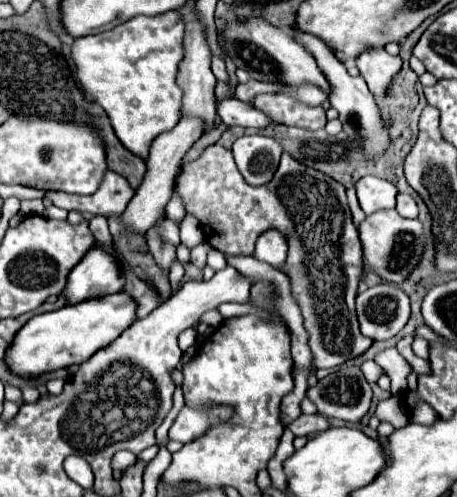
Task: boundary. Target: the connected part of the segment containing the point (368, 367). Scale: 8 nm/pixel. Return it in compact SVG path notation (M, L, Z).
M367 360L367 362L363 362L363 364L361 364L361 372L363 372L363 374L365 374L365 378L373 384L373 382L377 382L377 378L381 376L381 372L383 372L383 370L381 370L373 360Z

